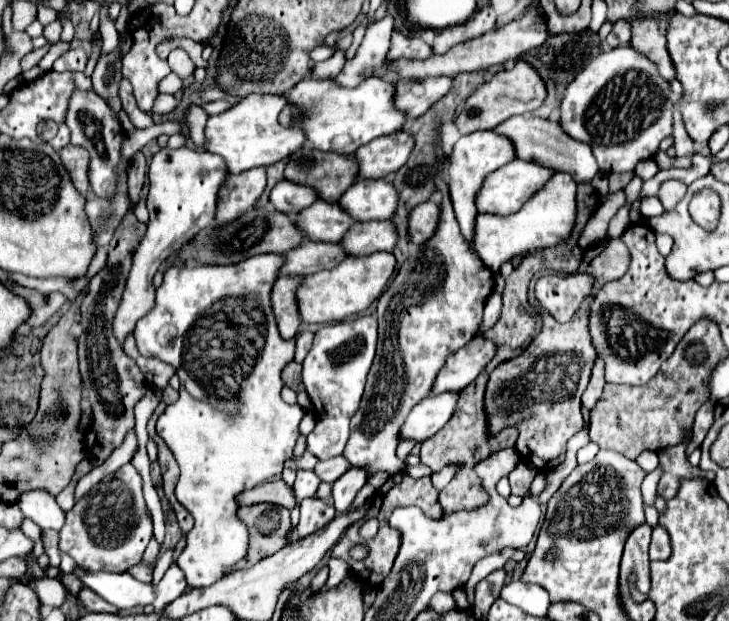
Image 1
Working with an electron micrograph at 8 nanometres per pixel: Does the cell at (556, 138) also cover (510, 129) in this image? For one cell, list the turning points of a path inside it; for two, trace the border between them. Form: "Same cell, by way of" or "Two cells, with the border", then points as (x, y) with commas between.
Same cell, by way of (533, 132)

